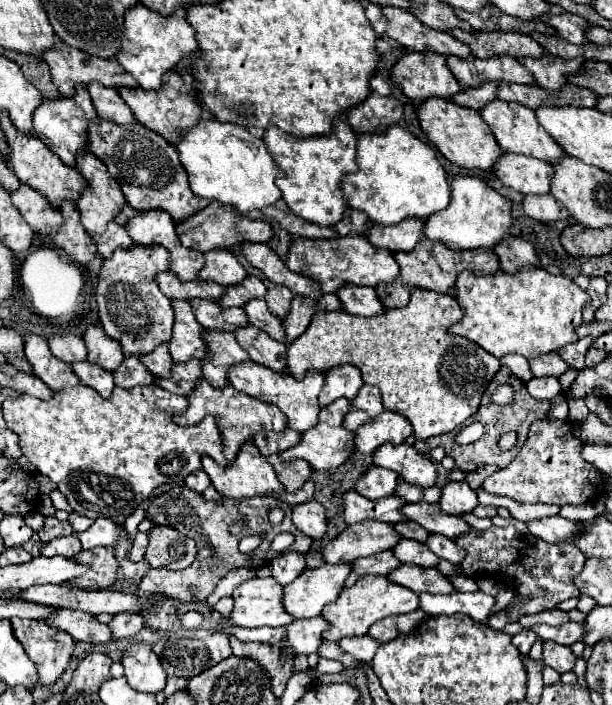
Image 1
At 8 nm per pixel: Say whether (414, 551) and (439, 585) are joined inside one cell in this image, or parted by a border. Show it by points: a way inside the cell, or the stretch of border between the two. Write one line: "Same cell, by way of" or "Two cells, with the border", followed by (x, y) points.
Two cells, with the border (402, 564), (412, 563), (415, 565), (422, 565), (423, 567), (437, 568)

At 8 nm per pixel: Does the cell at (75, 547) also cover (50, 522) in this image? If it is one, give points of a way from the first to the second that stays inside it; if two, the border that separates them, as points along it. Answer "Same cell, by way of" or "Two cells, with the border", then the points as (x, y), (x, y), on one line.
Two cells, with the border (43, 544), (47, 544), (49, 543), (49, 541), (52, 541), (53, 539), (59, 537), (74, 534)

